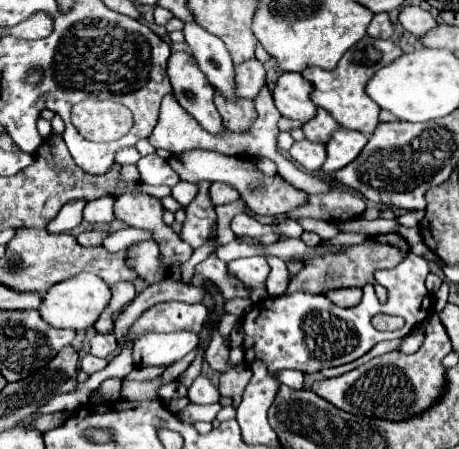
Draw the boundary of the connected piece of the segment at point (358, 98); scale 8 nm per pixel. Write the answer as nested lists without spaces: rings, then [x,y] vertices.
[[[364,37],[360,39],[338,63],[336,69],[326,71],[320,67],[306,67],[302,71],[304,79],[308,79],[310,83],[314,83],[314,91],[312,91],[312,99],[318,107],[326,109],[342,127],[346,129],[354,129],[360,131],[364,135],[372,135],[372,131],[378,125],[378,113],[380,107],[376,103],[372,103],[372,99],[366,95],[366,83],[372,79],[372,75],[384,67],[390,65],[392,61],[396,61],[402,55],[402,49],[390,41],[390,39],[372,39],[372,37]]]

